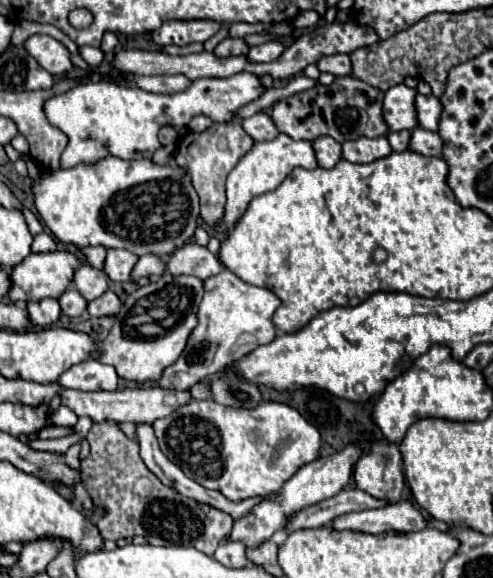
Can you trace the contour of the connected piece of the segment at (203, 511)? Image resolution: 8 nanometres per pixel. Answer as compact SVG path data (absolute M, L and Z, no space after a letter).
M109 421L93 423L91 431L87 433L87 441L91 445L91 453L81 461L81 475L83 475L83 487L91 495L93 503L105 509L105 515L95 523L103 539L117 541L121 537L143 535L151 545L187 545L207 555L213 555L217 545L227 537L227 533L231 533L233 519L227 513L213 509L209 505L201 505L189 497L179 495L171 487L165 487L141 461L137 441L127 439L115 423L109 423Z

